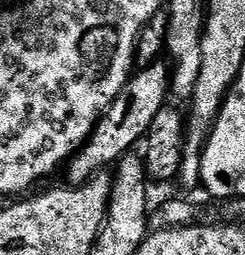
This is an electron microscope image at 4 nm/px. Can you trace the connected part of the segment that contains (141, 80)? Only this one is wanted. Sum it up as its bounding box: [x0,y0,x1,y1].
[67,63,170,187]

